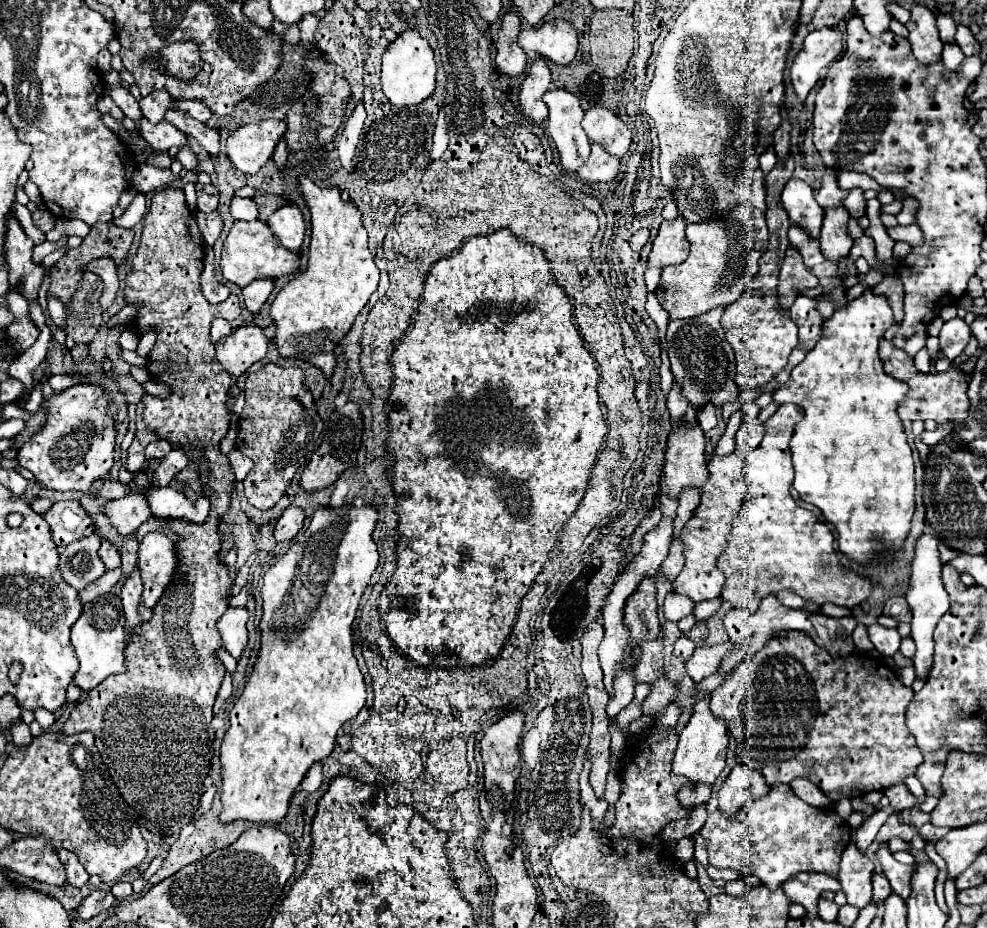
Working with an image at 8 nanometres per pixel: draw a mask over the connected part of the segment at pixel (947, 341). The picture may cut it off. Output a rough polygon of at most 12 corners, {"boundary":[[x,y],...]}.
{"boundary":[[961,318],[947,320],[939,332],[949,360],[963,354],[971,330]]}

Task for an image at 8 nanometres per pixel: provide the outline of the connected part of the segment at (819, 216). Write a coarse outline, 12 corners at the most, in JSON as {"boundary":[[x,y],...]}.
{"boundary":[[791,178],[781,202],[791,224],[819,236],[823,208],[807,182]]}

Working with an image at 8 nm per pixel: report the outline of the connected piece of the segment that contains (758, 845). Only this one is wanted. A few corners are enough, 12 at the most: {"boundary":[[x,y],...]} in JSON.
{"boundary":[[789,784],[715,810],[709,864],[777,890],[837,878],[851,828]]}

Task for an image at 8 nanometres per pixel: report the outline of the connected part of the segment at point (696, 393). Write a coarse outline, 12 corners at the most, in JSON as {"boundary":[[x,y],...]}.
{"boundary":[[723,308],[669,320],[667,352],[695,410],[739,398]]}

